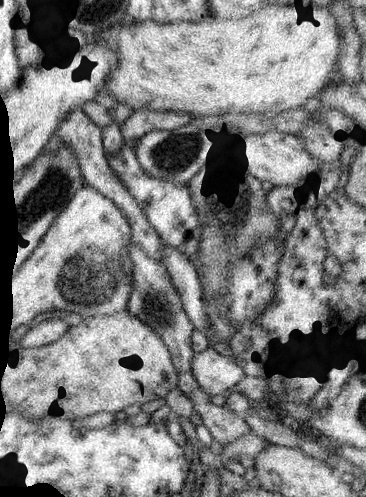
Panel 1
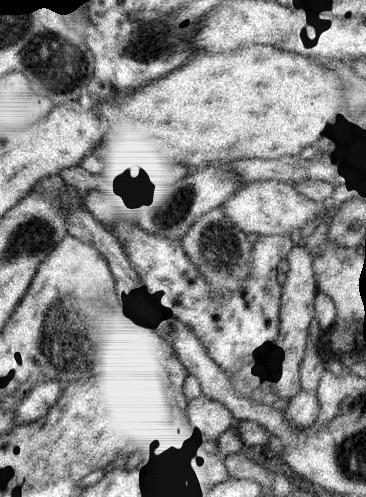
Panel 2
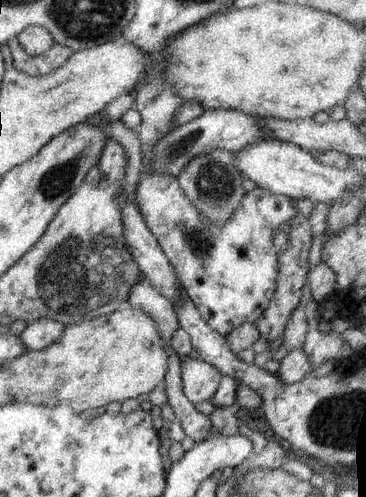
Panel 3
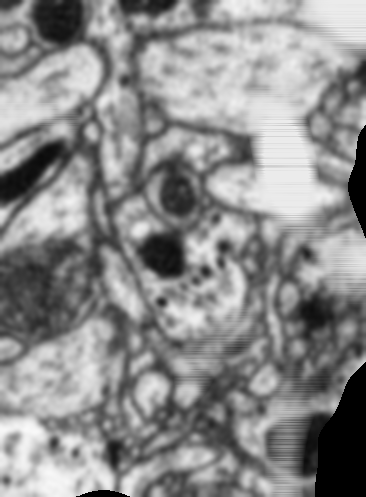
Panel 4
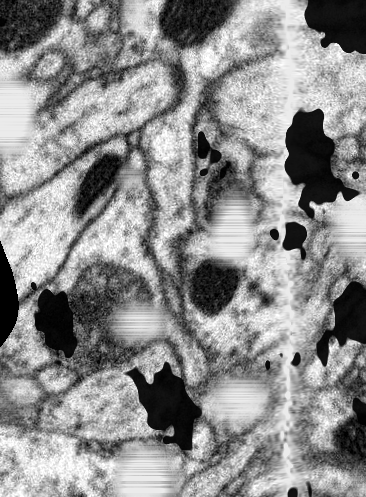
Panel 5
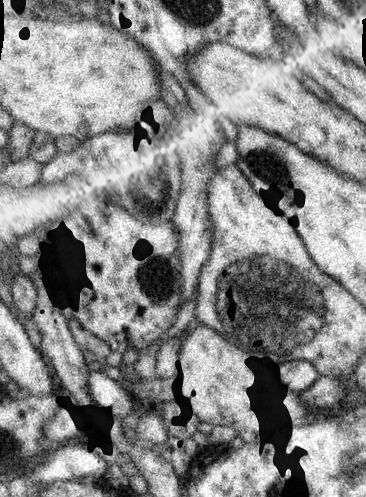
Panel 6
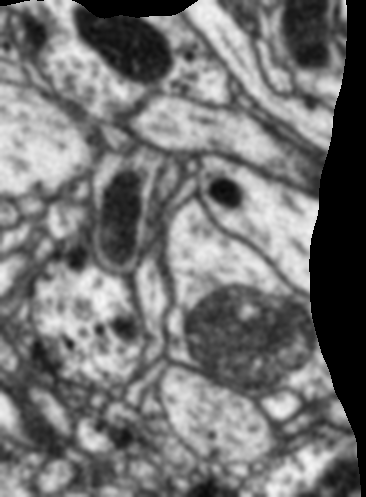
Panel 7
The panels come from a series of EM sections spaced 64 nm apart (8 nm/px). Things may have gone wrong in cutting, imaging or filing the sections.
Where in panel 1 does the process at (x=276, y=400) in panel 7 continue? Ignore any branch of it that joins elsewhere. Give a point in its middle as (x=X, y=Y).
(x=51, y=330)

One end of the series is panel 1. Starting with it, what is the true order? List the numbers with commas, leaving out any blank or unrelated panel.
1, 2, 3, 4, 5, 6, 7

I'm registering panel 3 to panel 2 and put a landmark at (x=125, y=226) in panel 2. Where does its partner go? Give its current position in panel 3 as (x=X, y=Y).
(x=128, y=170)

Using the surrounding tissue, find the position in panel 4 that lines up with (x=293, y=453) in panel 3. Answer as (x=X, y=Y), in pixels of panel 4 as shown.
(x=253, y=471)

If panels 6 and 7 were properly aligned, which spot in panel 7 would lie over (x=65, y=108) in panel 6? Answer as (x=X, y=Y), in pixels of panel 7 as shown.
(x=20, y=168)

